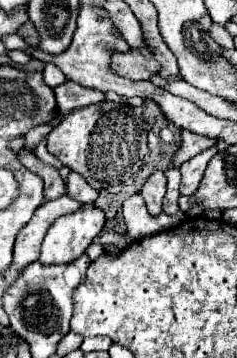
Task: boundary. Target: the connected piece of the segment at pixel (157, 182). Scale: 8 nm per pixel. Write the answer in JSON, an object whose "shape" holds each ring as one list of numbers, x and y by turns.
{"shape":[[162,170,154,172,154,174,146,180,146,184,142,186,140,194,142,194,142,198,144,198,144,202,146,202,146,208,148,208,148,212,150,212,152,216,162,214,162,198,164,198,164,194,166,194,166,176,164,176,164,172,162,172]]}

